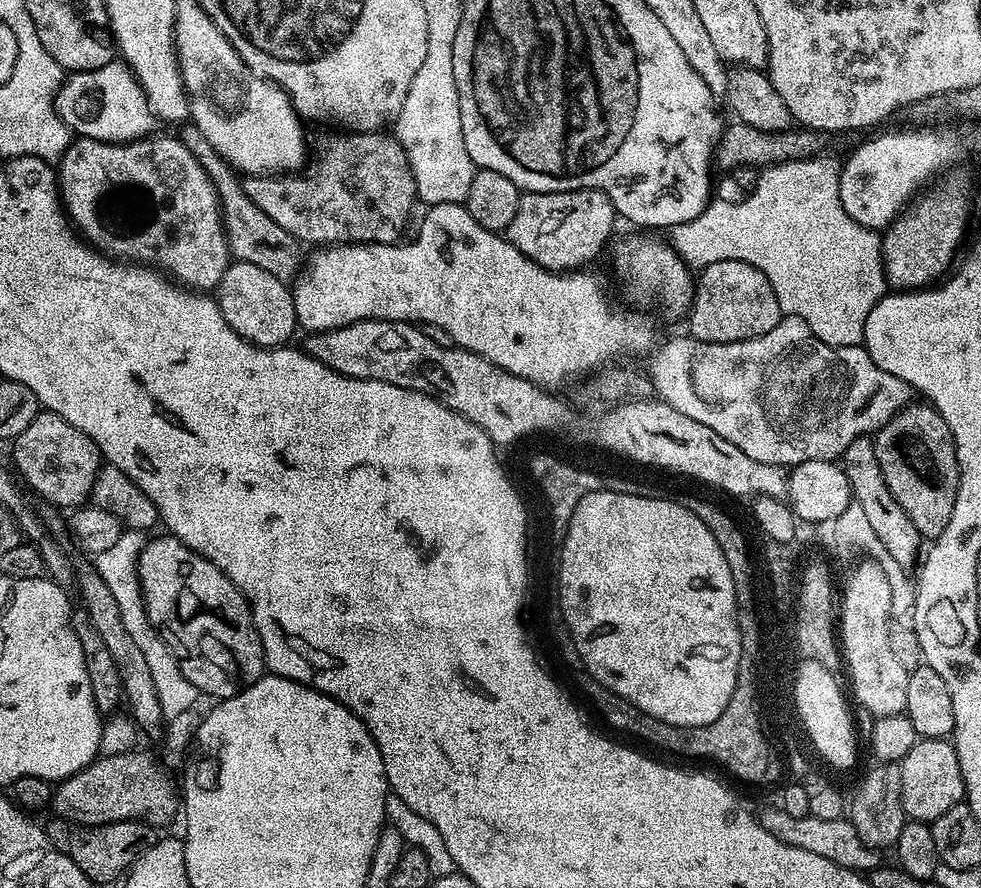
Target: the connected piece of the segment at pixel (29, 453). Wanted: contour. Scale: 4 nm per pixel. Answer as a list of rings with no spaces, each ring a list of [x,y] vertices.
[[[42,410],[18,434],[16,439],[11,441],[12,448],[11,463],[16,463],[15,471],[20,471],[19,479],[29,484],[42,499],[48,504],[53,504],[56,508],[68,508],[75,510],[89,503],[94,478],[100,473],[102,467],[102,457],[100,452],[94,446],[82,430],[70,426],[58,414]]]

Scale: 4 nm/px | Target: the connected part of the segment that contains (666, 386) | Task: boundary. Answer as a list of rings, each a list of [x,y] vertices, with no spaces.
[[[784,316],[778,322],[778,326],[774,326],[774,330],[767,331],[766,334],[759,335],[758,338],[739,340],[734,343],[708,343],[694,339],[688,334],[683,335],[672,338],[664,344],[662,342],[649,357],[648,375],[655,386],[655,393],[659,399],[678,410],[680,414],[708,426],[710,430],[721,435],[724,441],[732,442],[734,446],[738,446],[748,458],[753,458],[756,462],[763,464],[793,468],[806,461],[835,461],[843,457],[846,447],[854,442],[854,438],[878,432],[890,417],[908,406],[914,394],[908,383],[882,370],[870,358],[869,352],[864,349],[863,345],[848,347],[827,345],[815,337],[810,326],[806,326],[806,322],[802,322],[802,318],[797,316]]]

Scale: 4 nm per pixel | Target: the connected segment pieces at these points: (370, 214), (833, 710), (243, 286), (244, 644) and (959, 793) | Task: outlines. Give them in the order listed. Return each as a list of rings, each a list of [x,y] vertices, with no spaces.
[[[384,130],[341,131],[336,134],[340,136],[322,141],[317,148],[315,145],[314,155],[303,170],[279,176],[250,176],[242,185],[250,202],[254,202],[254,206],[258,206],[262,214],[270,214],[270,218],[274,218],[274,222],[278,222],[278,226],[282,226],[282,230],[290,233],[297,242],[312,244],[311,246],[395,244],[403,237],[400,235],[408,224],[412,203],[417,203],[418,197],[406,150],[402,150],[395,135],[388,133],[387,136],[386,133]]]
[[[805,666],[803,670],[797,668],[796,675],[800,677],[797,694],[801,701],[801,713],[808,719],[808,732],[814,733],[818,746],[815,755],[836,768],[850,767],[856,760],[856,736],[852,733],[852,716],[848,713],[844,692],[836,681],[837,673]]]
[[[232,260],[222,274],[218,285],[218,303],[222,318],[242,339],[257,344],[259,348],[278,348],[298,332],[296,307],[292,301],[291,287],[285,281],[274,278],[270,270],[254,266],[254,262]]]
[[[163,534],[157,540],[149,539],[145,543],[144,548],[140,552],[138,558],[138,566],[136,573],[140,579],[140,593],[144,596],[144,609],[148,615],[148,621],[155,626],[156,632],[160,637],[168,643],[168,648],[172,652],[172,657],[176,659],[176,664],[180,668],[180,673],[186,678],[186,682],[190,682],[196,687],[197,693],[208,696],[216,696],[215,698],[227,698],[238,694],[254,681],[259,680],[265,675],[266,665],[264,663],[264,651],[262,650],[262,642],[258,630],[252,621],[252,611],[248,609],[248,600],[238,590],[238,586],[234,586],[234,582],[230,582],[230,578],[226,578],[226,574],[222,574],[222,570],[218,570],[218,566],[214,566],[206,558],[202,558],[194,550],[190,550],[181,540],[177,540],[171,534]]]
[[[917,739],[916,745],[899,761],[900,782],[902,784],[902,806],[908,820],[931,822],[946,814],[950,806],[965,799],[964,779],[958,766],[956,745],[951,739]]]

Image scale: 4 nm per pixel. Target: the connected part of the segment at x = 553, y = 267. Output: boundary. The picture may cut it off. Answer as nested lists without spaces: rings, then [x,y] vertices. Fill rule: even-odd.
[[[579,188],[573,192],[524,192],[518,214],[506,229],[506,238],[522,255],[549,272],[571,272],[588,263],[613,239],[612,227],[618,223],[612,199],[598,188]]]

